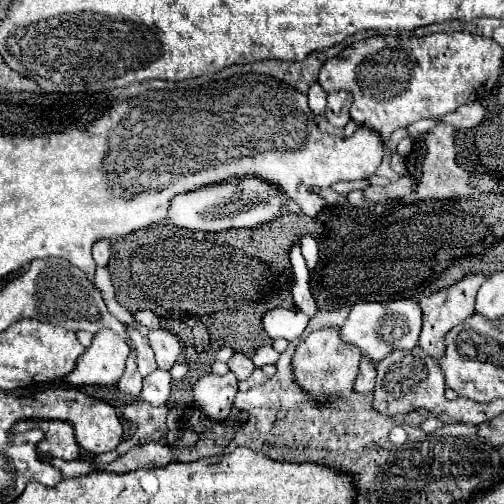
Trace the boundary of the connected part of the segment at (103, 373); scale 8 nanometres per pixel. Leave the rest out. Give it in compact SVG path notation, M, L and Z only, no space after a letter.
M102 330L94 336L90 348L78 358L76 368L68 374L72 386L102 384L116 386L126 370L130 348L112 330Z

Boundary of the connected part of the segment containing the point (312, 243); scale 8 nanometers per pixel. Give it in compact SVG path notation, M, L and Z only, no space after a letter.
M308 234L308 236L304 236L304 240L300 240L300 246L302 246L302 256L306 258L308 268L312 272L316 262L318 262L318 244L316 244L316 238Z

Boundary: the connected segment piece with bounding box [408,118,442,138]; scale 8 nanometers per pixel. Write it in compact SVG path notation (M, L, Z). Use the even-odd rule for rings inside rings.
M434 118L418 120L418 122L414 122L412 126L408 126L408 136L414 138L414 136L418 136L418 134L422 134L422 132L430 132L430 130L434 130L434 128L440 126L440 124L442 124L442 122L440 122L440 120L434 120Z

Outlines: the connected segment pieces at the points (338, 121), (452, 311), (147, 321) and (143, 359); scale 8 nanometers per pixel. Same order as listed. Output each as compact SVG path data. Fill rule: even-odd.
M336 92L336 94L328 94L328 106L326 106L326 118L332 126L346 126L346 122L350 120L350 110L352 106L352 94L350 92Z
M470 274L466 278L462 278L460 282L440 290L440 292L434 292L426 298L420 298L420 306L422 306L422 312L424 312L424 326L422 326L422 332L420 332L420 346L424 352L428 352L432 358L440 358L442 352L444 352L444 344L442 344L442 338L444 334L454 328L456 324L460 324L462 320L466 320L468 316L474 314L474 304L476 304L476 292L480 288L480 284L486 280L484 274Z
M142 310L142 312L136 312L134 318L140 320L146 328L160 328L160 318L158 318L154 312L146 312L146 310Z
M128 330L128 336L132 338L132 344L134 344L136 352L138 352L138 370L142 374L142 378L146 378L148 374L152 374L158 368L158 364L154 360L154 352L152 352L152 348L148 344L148 338L144 338L140 332Z

